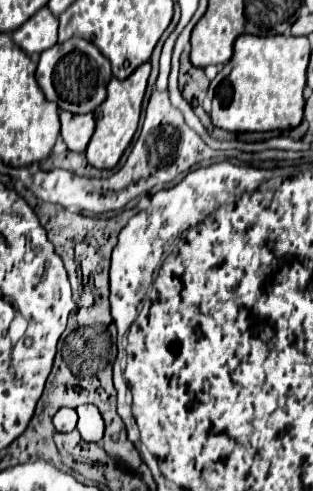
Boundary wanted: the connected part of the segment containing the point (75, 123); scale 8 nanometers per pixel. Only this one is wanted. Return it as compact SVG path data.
M68 111L60 113L62 123L62 139L70 151L86 151L86 145L94 133L94 115L74 115Z

